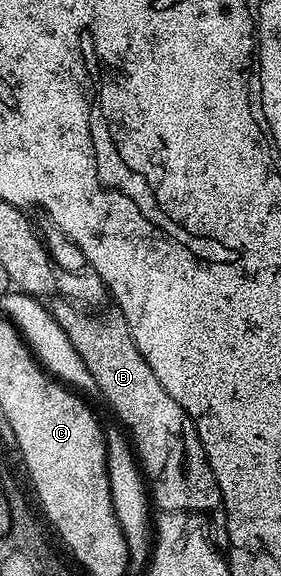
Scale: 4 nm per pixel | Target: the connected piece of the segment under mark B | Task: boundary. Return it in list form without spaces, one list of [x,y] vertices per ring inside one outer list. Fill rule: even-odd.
[[[56,298],[56,301],[50,304],[50,311],[58,326],[62,326],[66,338],[70,338],[74,350],[78,350],[86,370],[90,370],[96,383],[97,393],[101,397],[104,395],[105,402],[116,411],[117,418],[121,420],[119,423],[126,429],[131,446],[138,457],[139,467],[146,477],[151,503],[155,507],[157,504],[161,513],[205,514],[204,512],[212,512],[215,508],[217,511],[222,504],[220,487],[214,478],[214,470],[210,470],[206,450],[196,433],[196,424],[186,414],[186,410],[182,410],[182,406],[178,406],[178,402],[174,402],[174,398],[166,394],[166,386],[162,386],[162,382],[154,378],[154,370],[150,370],[138,346],[134,346],[134,338],[130,334],[128,324],[124,321],[124,315],[119,310],[111,310],[112,312],[104,310],[98,314],[101,316],[98,316],[64,298]]]

